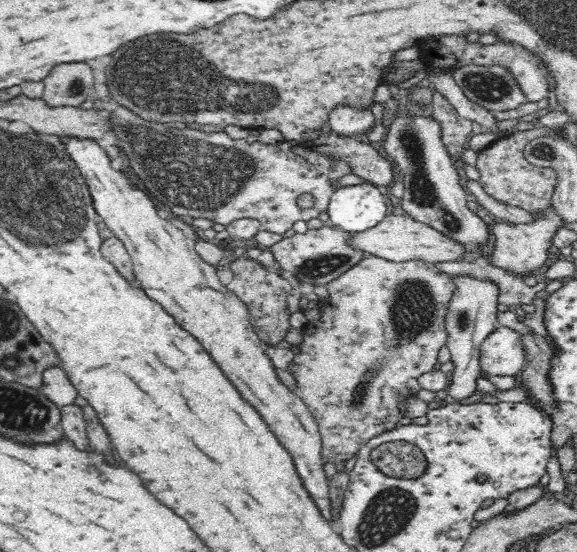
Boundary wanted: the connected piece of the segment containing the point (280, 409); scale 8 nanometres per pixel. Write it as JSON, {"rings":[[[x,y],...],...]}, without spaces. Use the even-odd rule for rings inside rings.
{"rings":[[[76,135],[76,138],[66,138],[64,140],[64,144],[66,144],[66,152],[70,152],[70,156],[74,158],[74,162],[76,166],[79,168],[79,172],[82,172],[81,176],[86,178],[86,184],[90,186],[89,194],[91,195],[93,201],[93,207],[95,208],[96,212],[100,215],[102,221],[105,222],[106,226],[110,228],[111,232],[113,233],[116,238],[120,239],[123,242],[123,245],[130,255],[130,259],[132,265],[134,265],[134,277],[135,277],[135,284],[144,290],[144,293],[154,302],[160,302],[160,306],[164,306],[164,310],[168,310],[170,314],[172,314],[172,318],[176,318],[176,322],[180,322],[180,326],[184,326],[184,330],[186,330],[189,334],[198,341],[201,342],[203,345],[203,350],[205,350],[212,360],[216,361],[216,364],[222,369],[222,372],[228,377],[228,380],[231,384],[237,389],[238,393],[244,398],[244,401],[248,402],[252,405],[252,408],[256,409],[256,412],[260,413],[264,422],[272,428],[272,432],[276,434],[276,438],[282,442],[282,446],[292,454],[292,460],[294,460],[294,464],[296,464],[297,476],[300,477],[301,484],[304,485],[304,488],[310,493],[310,496],[314,498],[314,502],[318,504],[318,508],[322,510],[322,514],[324,514],[324,518],[328,518],[328,520],[332,520],[332,505],[330,502],[329,497],[329,480],[326,477],[326,473],[324,473],[324,461],[322,461],[322,441],[321,441],[321,434],[319,433],[319,426],[317,425],[316,419],[313,417],[313,414],[308,410],[308,407],[304,402],[297,398],[293,392],[282,384],[282,381],[278,379],[276,375],[275,366],[271,361],[271,358],[266,354],[264,348],[266,348],[266,344],[262,344],[261,338],[256,335],[256,332],[252,329],[251,323],[249,322],[249,310],[247,309],[246,304],[241,302],[232,291],[228,290],[226,287],[222,286],[220,280],[217,276],[217,269],[214,266],[210,266],[210,264],[206,264],[202,258],[196,253],[194,250],[194,240],[190,240],[179,227],[174,226],[174,224],[170,224],[168,220],[162,220],[160,216],[158,216],[158,208],[152,204],[153,200],[150,200],[142,189],[138,190],[138,188],[132,188],[130,186],[130,182],[128,182],[128,178],[122,174],[122,172],[116,172],[116,170],[112,170],[110,168],[110,159],[106,156],[106,152],[94,142],[94,140],[78,140],[80,135]]]}

